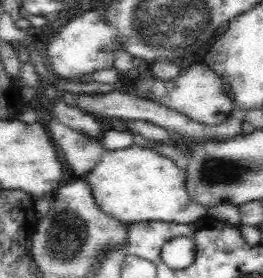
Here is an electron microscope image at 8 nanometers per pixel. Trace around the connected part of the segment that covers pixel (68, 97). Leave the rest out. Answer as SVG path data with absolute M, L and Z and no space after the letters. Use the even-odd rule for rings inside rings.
M119 90L98 94L65 92L62 96L62 100L69 107L81 109L81 111L90 113L106 123L111 117L120 118L122 120L149 121L149 123L164 127L175 136L192 139L192 141L200 141L200 143L211 141L211 139L214 141L223 141L223 139L233 139L233 137L237 137L237 135L243 135L241 124L245 121L244 111L239 109L237 106L234 106L229 117L227 117L223 123L219 123L219 125L203 125L198 121L189 119L187 115L180 111L171 109L163 104L159 104L159 102L155 102L147 98L139 98L139 96L127 94L127 92L119 92Z

